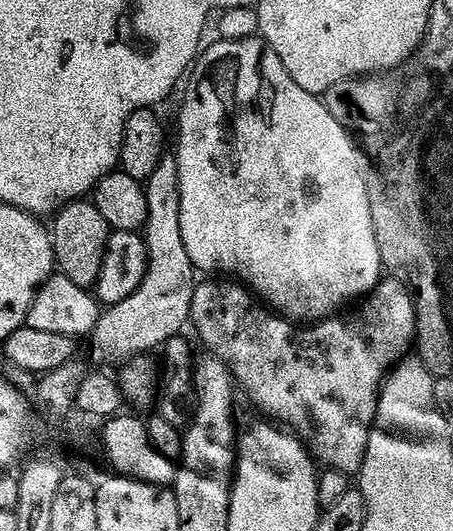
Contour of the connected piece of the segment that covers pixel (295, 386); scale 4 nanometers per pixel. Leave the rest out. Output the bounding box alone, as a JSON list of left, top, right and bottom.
[189,277,414,476]

